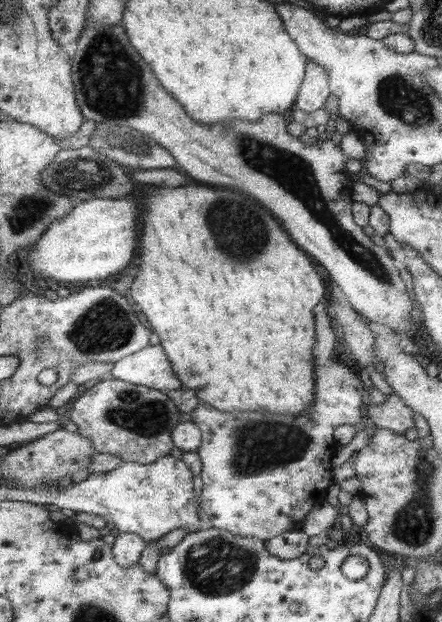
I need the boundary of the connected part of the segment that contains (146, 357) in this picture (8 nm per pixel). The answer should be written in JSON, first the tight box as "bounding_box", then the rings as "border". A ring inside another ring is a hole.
{"bounding_box":[102,343,183,393],"border":[[[158,343],[121,358],[113,371],[102,377],[102,380],[110,379],[164,393],[183,388],[181,380],[177,379],[176,372],[172,370],[168,356],[164,354],[164,348]]]}

